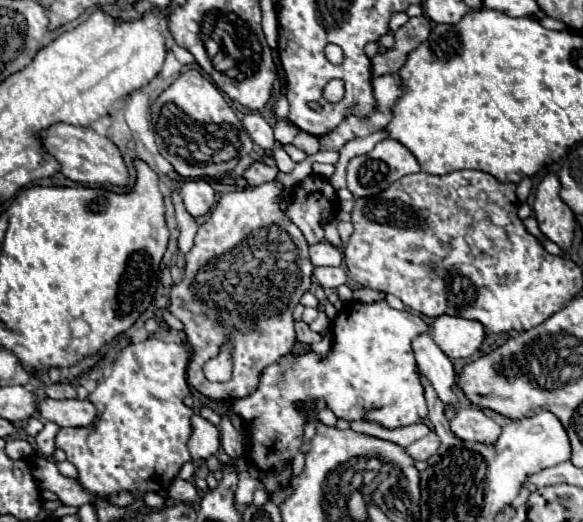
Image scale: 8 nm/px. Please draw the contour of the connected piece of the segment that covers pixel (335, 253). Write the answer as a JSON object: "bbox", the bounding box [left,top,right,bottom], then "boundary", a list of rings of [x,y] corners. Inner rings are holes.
{"bbox":[310,241,342,267],"boundary":[[[328,241],[310,245],[310,259],[314,267],[338,267],[342,263],[342,253],[338,247],[330,245]]]}

